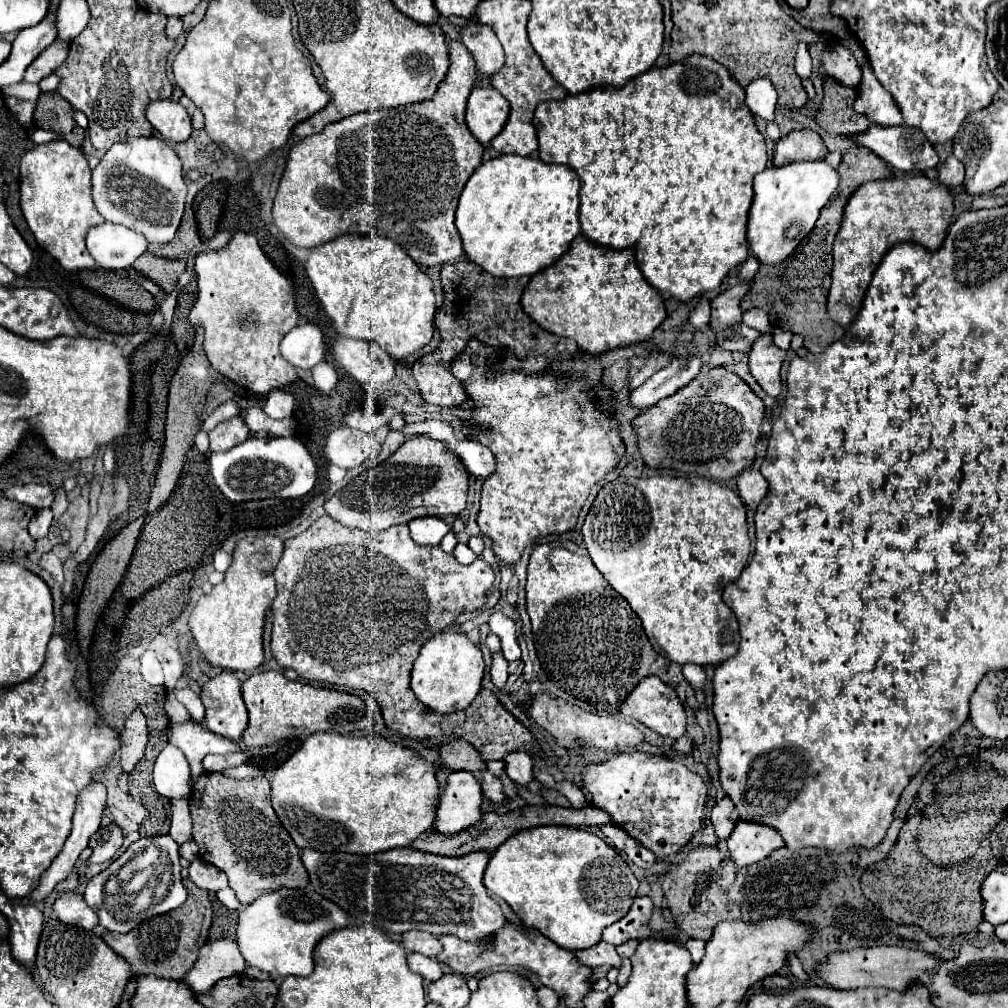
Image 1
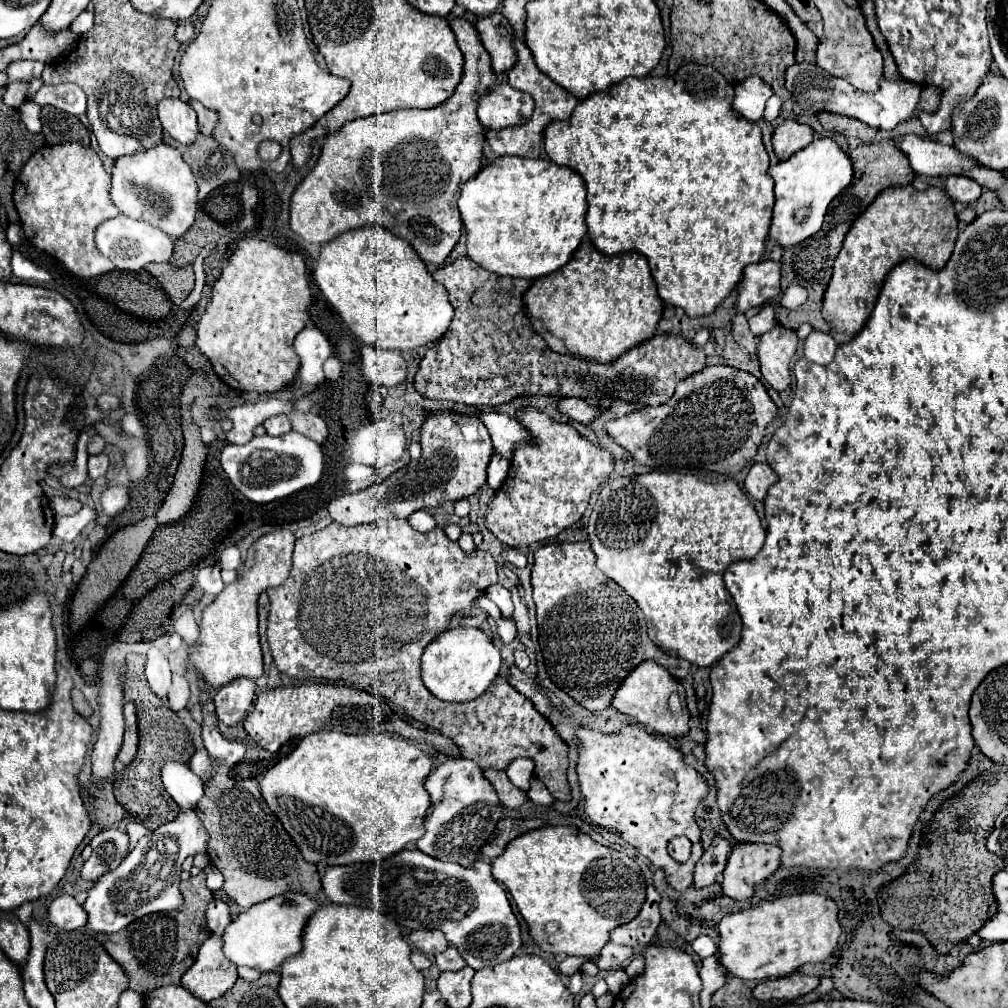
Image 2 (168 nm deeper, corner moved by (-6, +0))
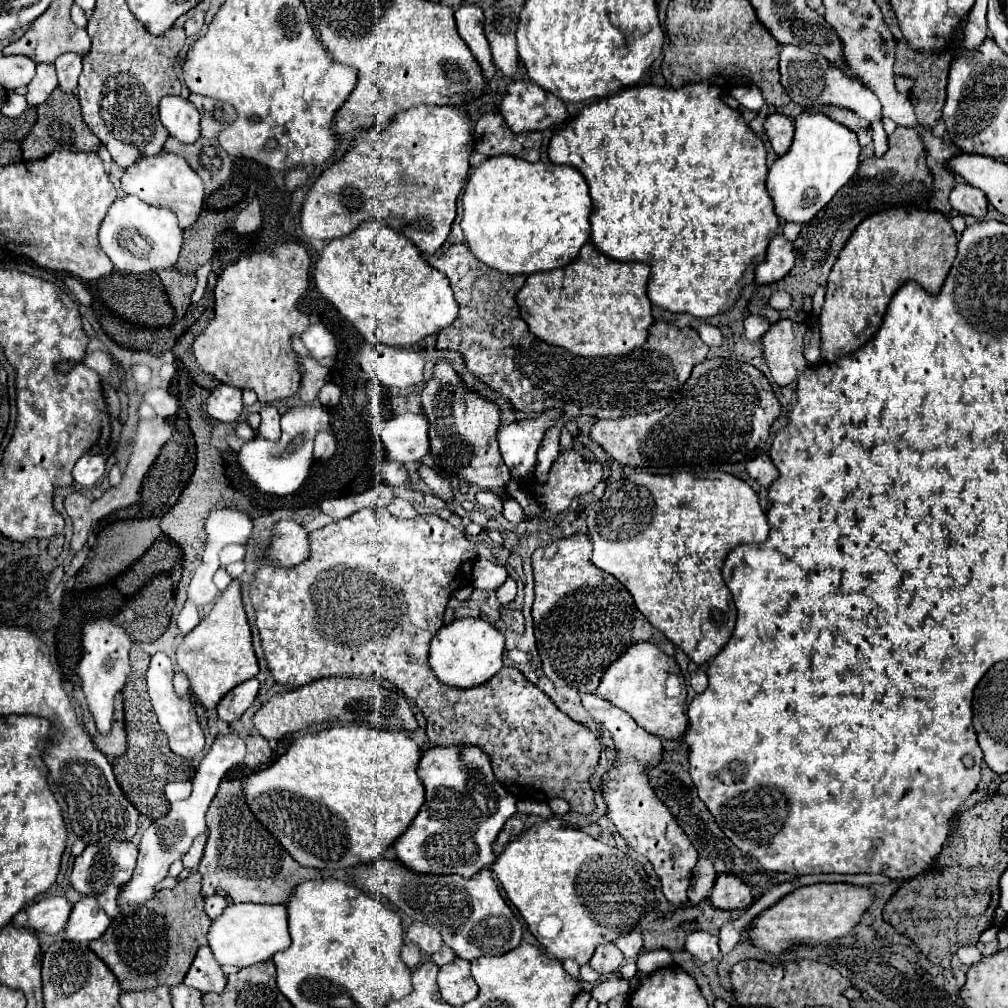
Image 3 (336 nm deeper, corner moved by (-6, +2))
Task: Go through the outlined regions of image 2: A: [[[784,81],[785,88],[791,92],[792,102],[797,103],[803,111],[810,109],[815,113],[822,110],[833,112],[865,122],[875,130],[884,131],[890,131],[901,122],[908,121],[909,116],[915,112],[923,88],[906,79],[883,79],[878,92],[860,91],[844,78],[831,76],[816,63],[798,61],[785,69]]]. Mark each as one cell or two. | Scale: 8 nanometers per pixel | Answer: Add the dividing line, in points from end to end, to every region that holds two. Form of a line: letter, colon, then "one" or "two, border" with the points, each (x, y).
A: one

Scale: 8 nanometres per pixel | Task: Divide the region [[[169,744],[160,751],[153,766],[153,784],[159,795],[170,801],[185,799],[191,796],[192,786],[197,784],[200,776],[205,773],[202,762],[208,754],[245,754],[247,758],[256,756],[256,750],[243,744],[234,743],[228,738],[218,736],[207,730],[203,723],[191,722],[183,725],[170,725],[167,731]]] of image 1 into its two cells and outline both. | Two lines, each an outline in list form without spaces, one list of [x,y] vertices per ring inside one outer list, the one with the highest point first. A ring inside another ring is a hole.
[[[199,722],[170,725],[167,738],[169,743],[180,748],[186,755],[191,771],[191,786],[197,784],[200,776],[205,773],[202,762],[208,754],[240,753],[245,754],[247,758],[254,757],[257,754],[256,750],[210,732],[203,726],[203,723]]]
[[[169,743],[160,751],[153,766],[153,784],[159,795],[170,801],[191,796],[191,771],[186,755]]]

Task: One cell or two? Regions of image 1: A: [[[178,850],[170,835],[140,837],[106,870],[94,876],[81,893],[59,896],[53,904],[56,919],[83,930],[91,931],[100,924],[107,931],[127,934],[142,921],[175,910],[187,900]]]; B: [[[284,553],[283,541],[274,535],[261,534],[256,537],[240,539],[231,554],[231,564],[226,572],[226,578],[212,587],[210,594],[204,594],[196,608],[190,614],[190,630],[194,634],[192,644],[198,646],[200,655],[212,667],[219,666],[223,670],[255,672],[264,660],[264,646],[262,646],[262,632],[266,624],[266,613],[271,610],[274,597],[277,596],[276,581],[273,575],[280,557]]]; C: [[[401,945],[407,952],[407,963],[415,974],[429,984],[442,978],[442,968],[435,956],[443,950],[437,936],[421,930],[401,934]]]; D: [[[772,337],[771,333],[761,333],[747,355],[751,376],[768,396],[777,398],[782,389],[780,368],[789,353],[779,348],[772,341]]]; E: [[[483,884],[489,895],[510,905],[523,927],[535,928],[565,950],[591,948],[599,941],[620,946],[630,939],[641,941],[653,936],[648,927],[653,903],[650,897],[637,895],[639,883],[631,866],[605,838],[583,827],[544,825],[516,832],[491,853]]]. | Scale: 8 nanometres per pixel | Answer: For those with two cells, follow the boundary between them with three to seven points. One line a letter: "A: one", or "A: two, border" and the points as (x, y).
A: two, border (81, 893), (85, 903), (97, 916), (99, 923)
B: one
C: two, border (407, 953), (417, 952), (434, 957)
D: one
E: two, border (637, 895), (626, 913), (616, 922), (611, 923), (601, 933), (601, 940)

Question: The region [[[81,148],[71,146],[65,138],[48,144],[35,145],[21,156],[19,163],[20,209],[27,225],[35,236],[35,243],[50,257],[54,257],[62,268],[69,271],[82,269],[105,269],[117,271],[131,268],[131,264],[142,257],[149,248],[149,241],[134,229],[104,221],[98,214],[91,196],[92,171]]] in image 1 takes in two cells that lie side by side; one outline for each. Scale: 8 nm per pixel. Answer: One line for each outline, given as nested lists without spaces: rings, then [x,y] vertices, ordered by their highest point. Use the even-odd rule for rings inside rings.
[[[65,138],[35,145],[21,156],[19,163],[20,209],[35,236],[35,243],[62,268],[69,271],[96,268],[85,239],[90,228],[104,223],[91,196],[92,171],[81,148],[71,146]]]
[[[106,221],[90,228],[85,243],[96,268],[107,271],[131,268],[149,248],[149,241],[142,233]]]

